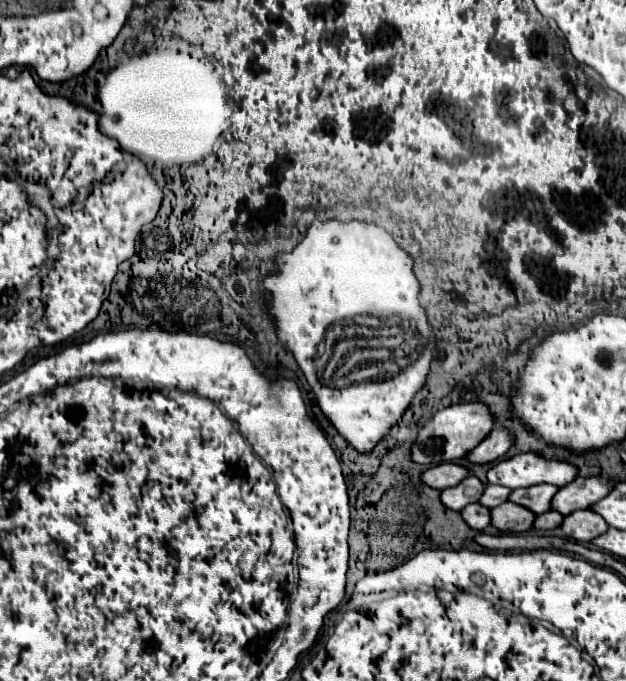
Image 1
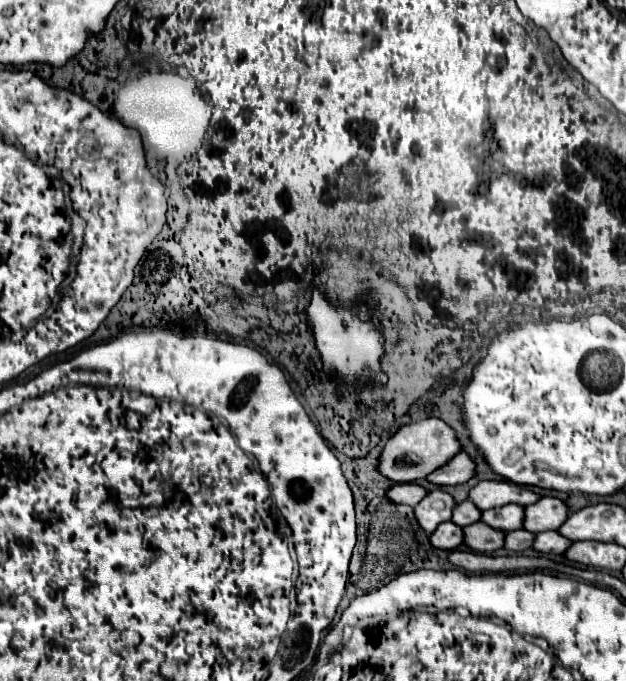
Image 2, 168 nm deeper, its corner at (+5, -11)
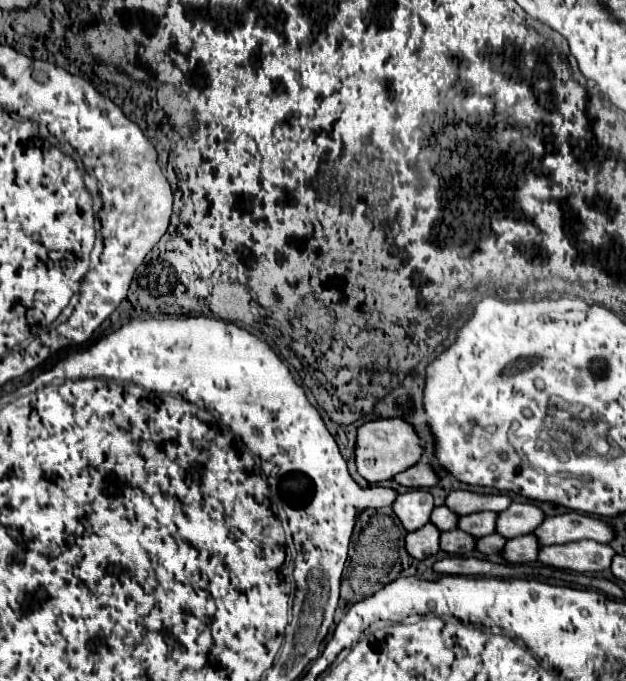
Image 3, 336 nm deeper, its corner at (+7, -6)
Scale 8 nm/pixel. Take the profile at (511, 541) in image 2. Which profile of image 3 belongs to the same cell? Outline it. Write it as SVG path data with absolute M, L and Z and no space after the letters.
M492 533L492 535L486 535L484 539L480 539L480 541L478 541L478 551L486 553L486 555L502 553L502 549L504 549L504 543L506 543L506 539L500 539L500 535Z

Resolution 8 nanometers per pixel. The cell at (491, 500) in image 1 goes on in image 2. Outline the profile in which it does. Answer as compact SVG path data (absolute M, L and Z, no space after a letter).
M468 500L466 502L460 502L454 512L452 512L452 522L460 528L464 526L470 526L474 522L478 522L478 516L480 516L480 510L474 508L474 504L470 504Z

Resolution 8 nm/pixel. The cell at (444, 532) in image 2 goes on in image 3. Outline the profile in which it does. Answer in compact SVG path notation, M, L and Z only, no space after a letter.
M428 523L420 531L408 533L406 549L416 559L426 559L430 555L436 555L436 551L440 549L440 529L432 527L432 523Z

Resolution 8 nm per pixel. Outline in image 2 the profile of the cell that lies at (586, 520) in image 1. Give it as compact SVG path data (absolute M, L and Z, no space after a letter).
M550 530L550 532L540 532L534 538L534 550L538 550L540 554L548 554L548 556L560 556L572 542L566 540L564 536L558 536L558 532Z

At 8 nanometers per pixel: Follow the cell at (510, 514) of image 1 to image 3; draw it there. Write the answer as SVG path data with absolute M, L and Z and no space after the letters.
M456 527L440 535L440 549L450 555L470 555L476 551L476 541L478 539L472 539L472 535L464 535L464 531Z

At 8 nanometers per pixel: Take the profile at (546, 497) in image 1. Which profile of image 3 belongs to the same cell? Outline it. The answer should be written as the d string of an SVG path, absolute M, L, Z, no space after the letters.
M480 511L480 513L464 515L458 519L458 527L474 537L486 537L496 531L496 513L494 511Z

